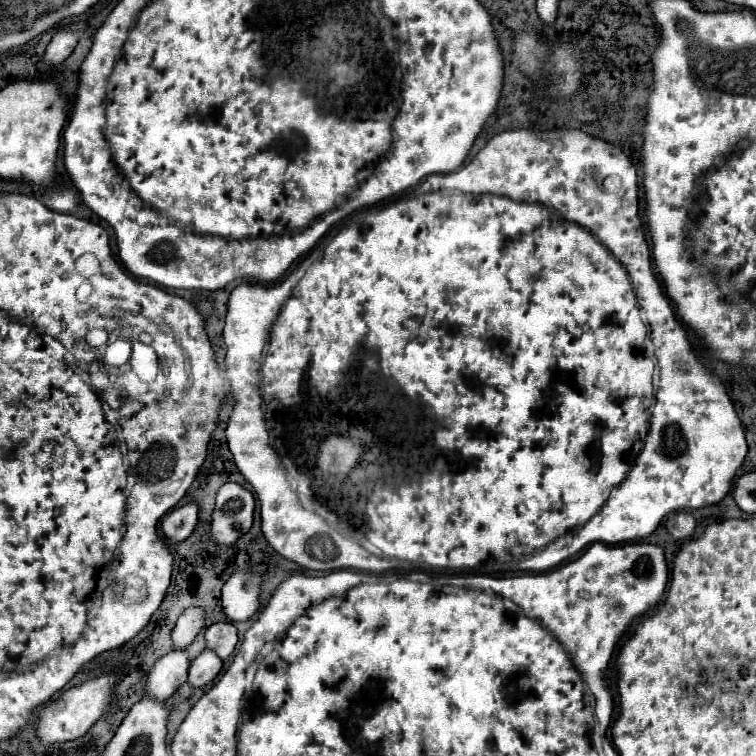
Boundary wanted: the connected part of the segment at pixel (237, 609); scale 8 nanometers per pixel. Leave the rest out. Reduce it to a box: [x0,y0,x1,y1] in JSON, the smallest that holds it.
[222,569,262,623]

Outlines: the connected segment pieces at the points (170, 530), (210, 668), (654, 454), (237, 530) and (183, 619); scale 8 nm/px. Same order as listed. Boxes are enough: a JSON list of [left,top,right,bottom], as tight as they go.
[[162,503,198,543],[188,649,222,687],[224,129,748,573],[212,483,254,545],[172,607,204,649]]

